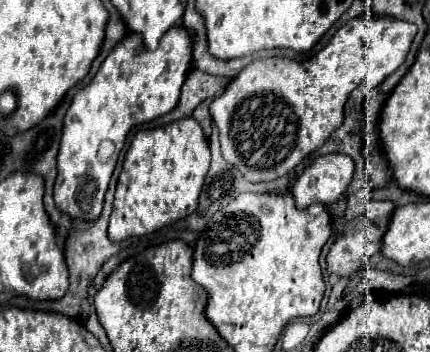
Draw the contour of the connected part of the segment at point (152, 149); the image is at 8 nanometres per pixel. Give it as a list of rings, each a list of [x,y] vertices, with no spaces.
[[[182,118],[160,128],[140,130],[132,138],[116,186],[114,210],[108,226],[112,242],[156,232],[162,226],[192,214],[198,206],[198,194],[208,166],[208,140],[194,118]]]

